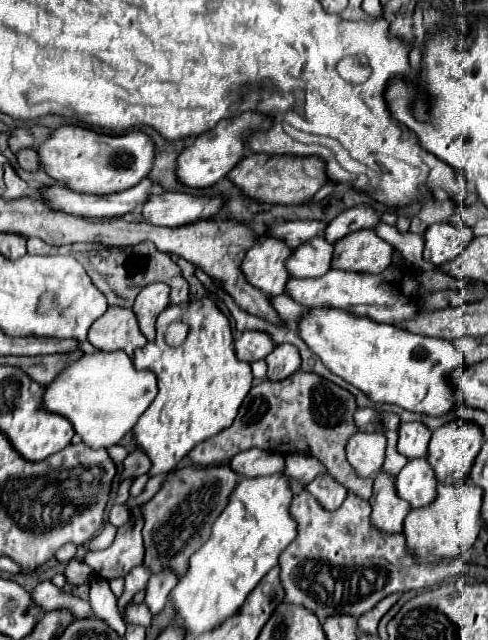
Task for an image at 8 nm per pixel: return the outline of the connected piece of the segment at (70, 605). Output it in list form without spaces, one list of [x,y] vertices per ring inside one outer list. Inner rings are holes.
[[[46,580],[34,590],[32,590],[32,600],[34,604],[38,604],[44,612],[56,610],[56,608],[66,608],[68,612],[72,612],[76,618],[88,618],[94,616],[88,602],[80,600],[76,594],[66,592],[62,588],[58,588],[56,584],[52,584],[50,580]]]

